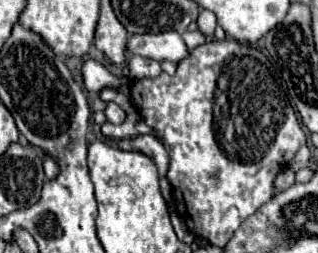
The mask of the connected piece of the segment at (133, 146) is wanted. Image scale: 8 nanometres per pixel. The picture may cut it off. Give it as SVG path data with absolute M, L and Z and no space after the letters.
M141 135L137 139L127 139L127 141L119 141L119 147L123 151L139 151L147 157L151 157L159 169L159 177L167 175L167 167L169 167L169 155L165 151L165 147L159 143L157 137L153 135Z

